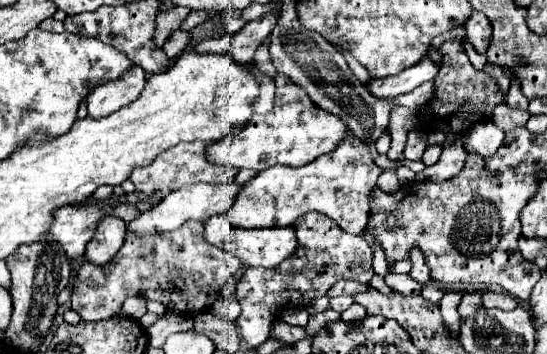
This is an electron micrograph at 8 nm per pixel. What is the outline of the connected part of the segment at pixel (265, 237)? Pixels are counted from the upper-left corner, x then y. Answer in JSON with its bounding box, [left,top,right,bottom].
[204,214,298,268]

